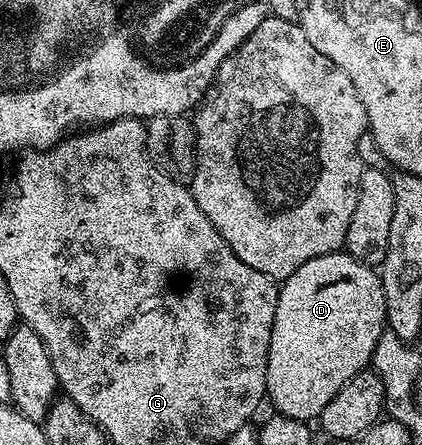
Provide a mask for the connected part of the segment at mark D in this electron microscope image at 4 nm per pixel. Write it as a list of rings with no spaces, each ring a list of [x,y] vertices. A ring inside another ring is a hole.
[[[345,252],[316,256],[308,264],[300,264],[292,276],[281,279],[278,287],[276,316],[272,320],[272,340],[268,344],[268,376],[266,398],[279,414],[292,420],[309,423],[324,412],[328,400],[371,365],[376,348],[386,325],[386,297],[382,279],[375,267],[356,260]]]

